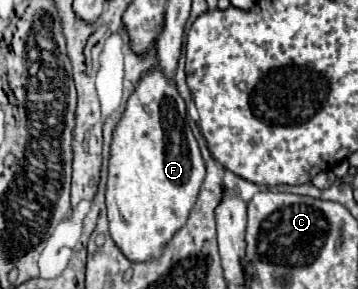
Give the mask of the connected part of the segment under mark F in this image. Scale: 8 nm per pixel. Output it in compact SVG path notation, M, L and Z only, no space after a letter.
M151 70L141 78L131 94L127 108L113 132L109 178L107 178L107 216L109 234L129 262L151 262L159 258L171 238L187 222L187 216L197 200L205 178L205 162L197 148L197 140L187 124L185 102L173 80L167 80L161 70Z

